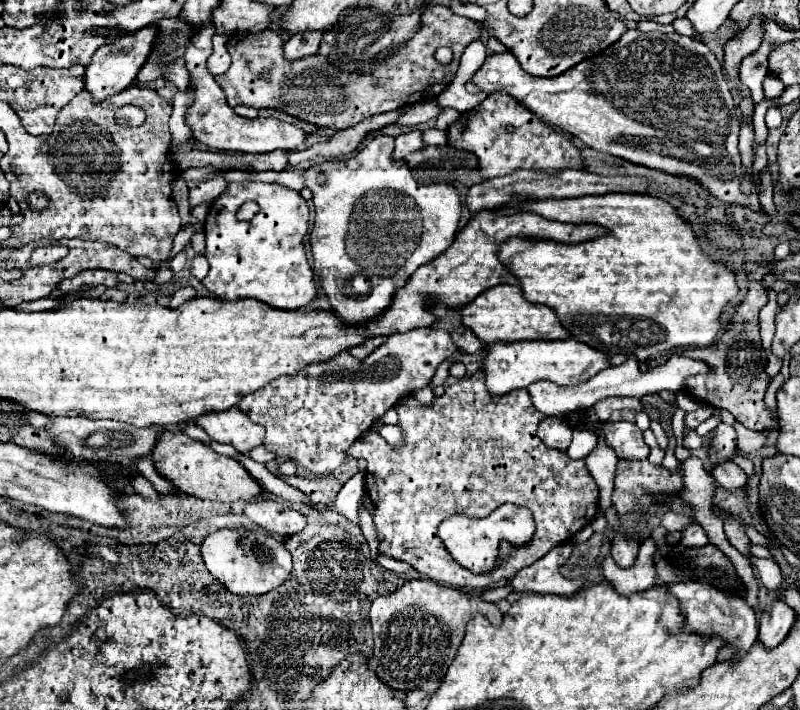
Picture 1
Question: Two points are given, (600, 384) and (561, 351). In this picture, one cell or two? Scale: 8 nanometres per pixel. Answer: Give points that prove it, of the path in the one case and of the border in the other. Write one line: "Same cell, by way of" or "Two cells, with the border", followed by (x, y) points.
Two cells, with the border (527, 389), (528, 386), (540, 380), (555, 382), (560, 386), (575, 386), (576, 384), (587, 382), (596, 374), (611, 368), (611, 365)

